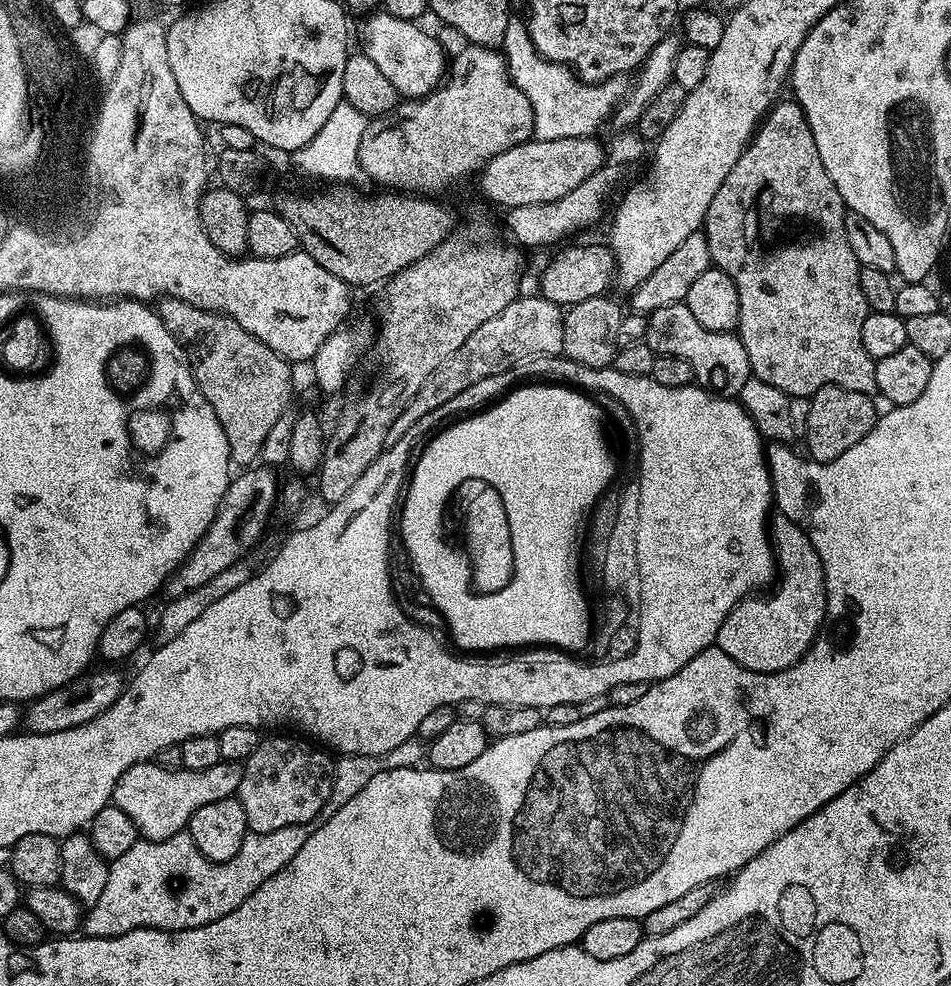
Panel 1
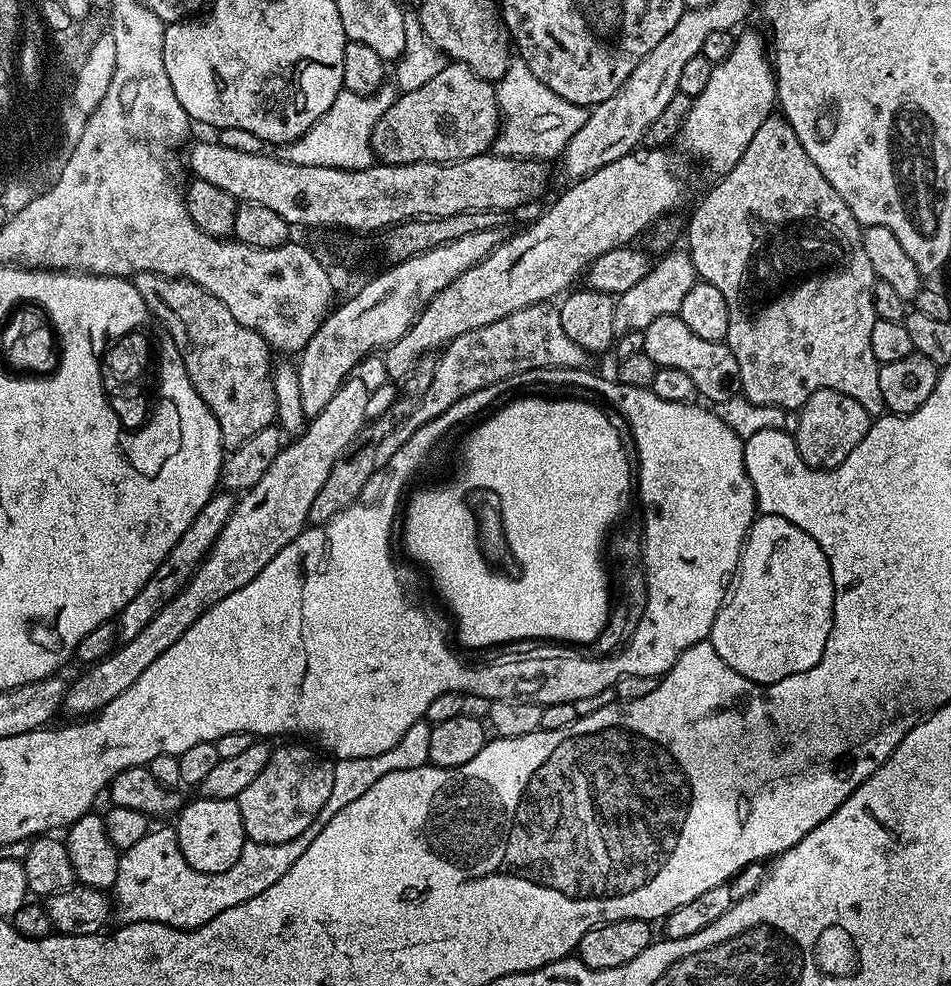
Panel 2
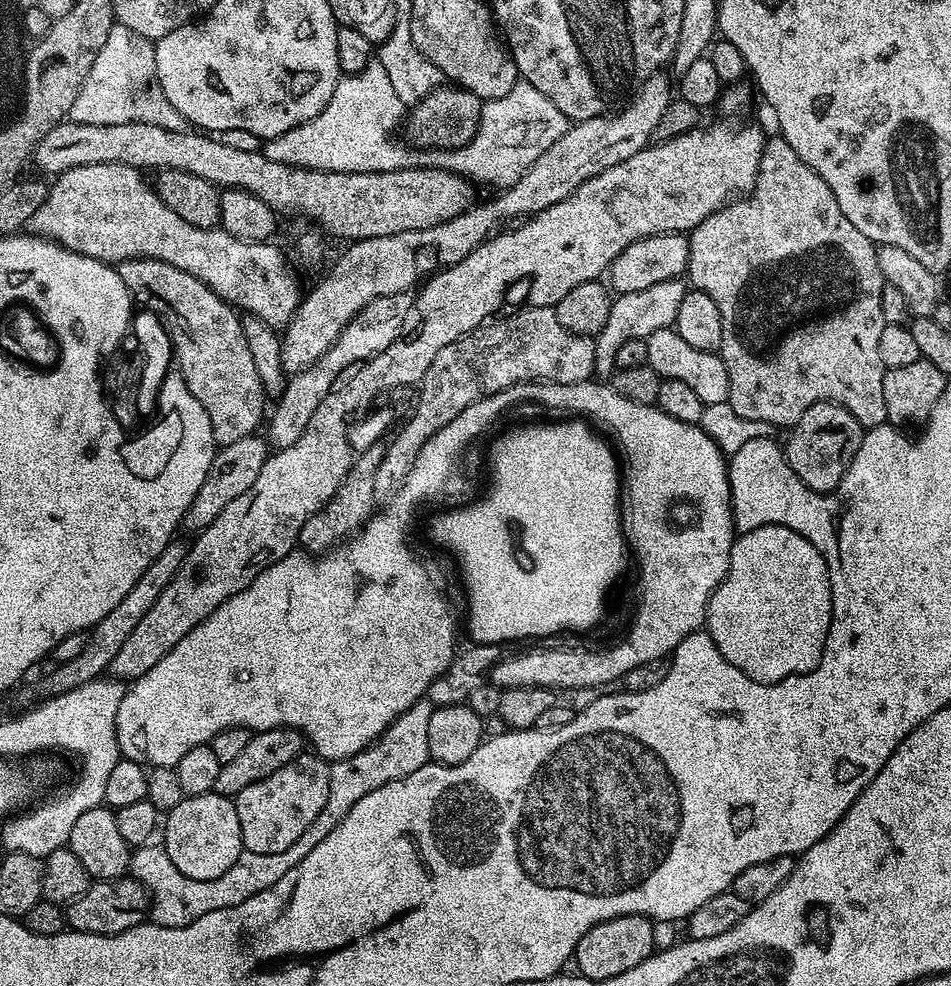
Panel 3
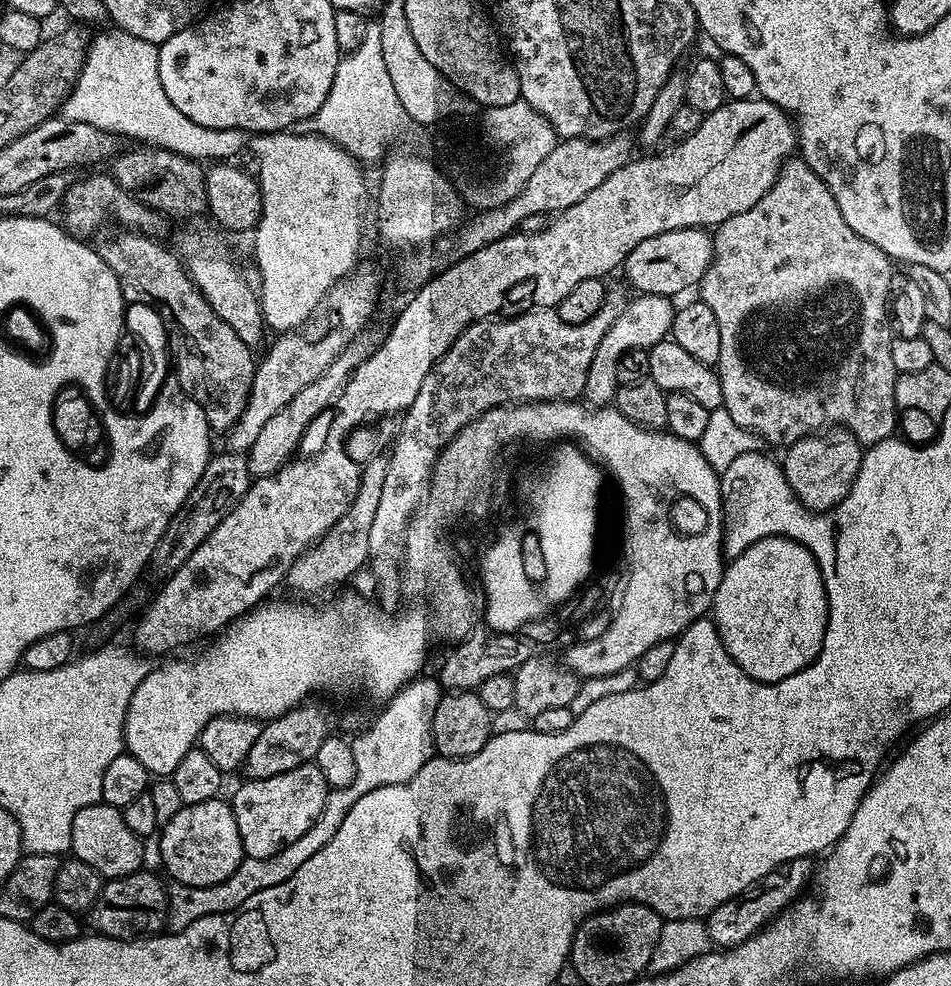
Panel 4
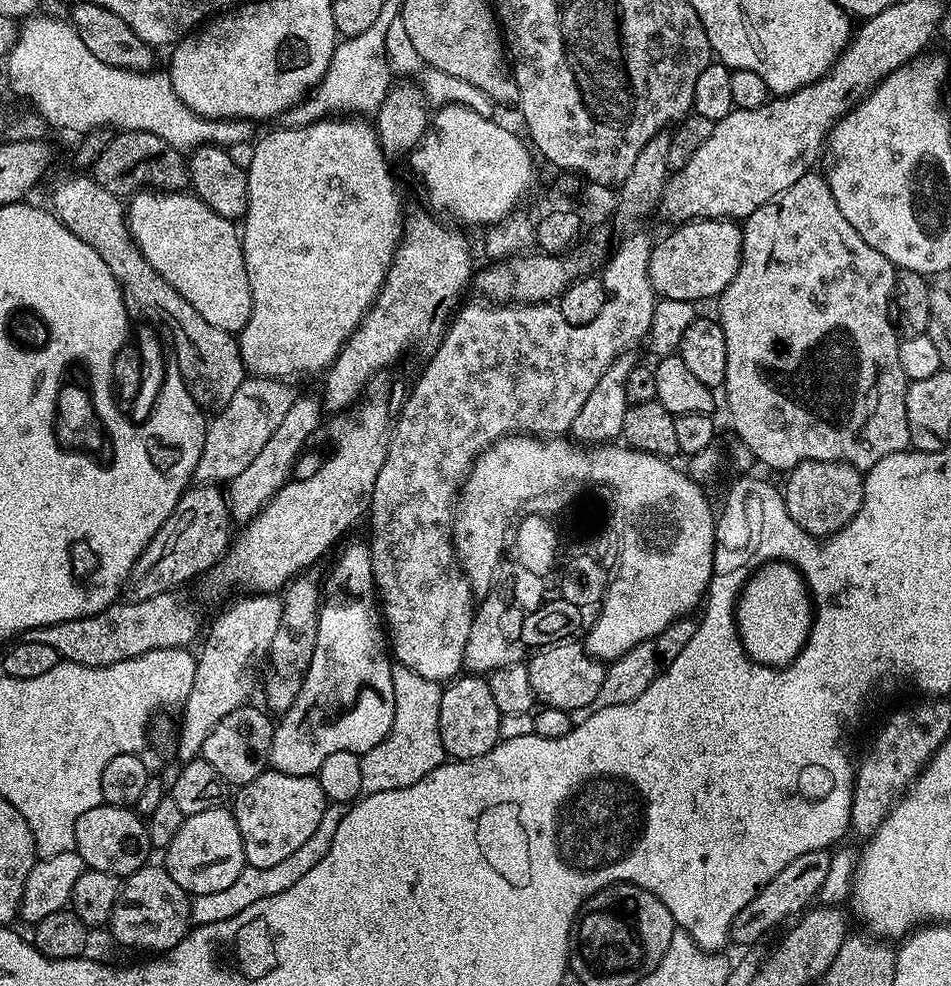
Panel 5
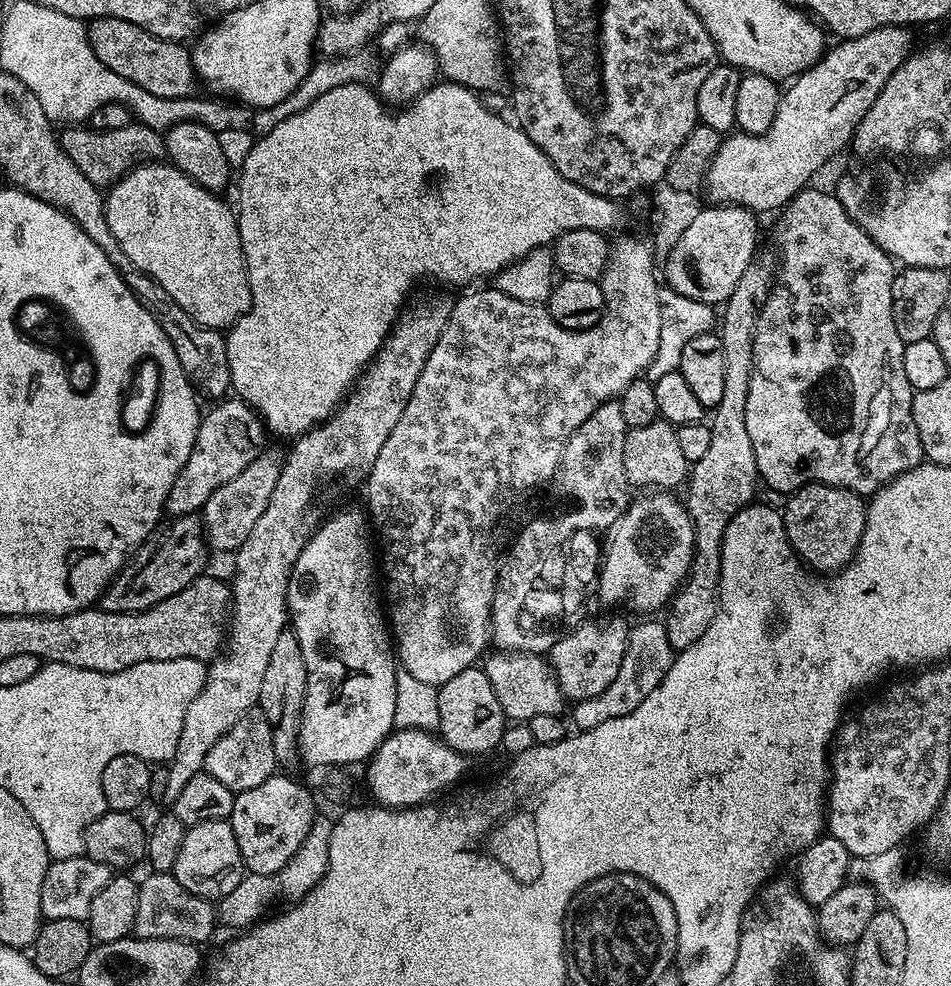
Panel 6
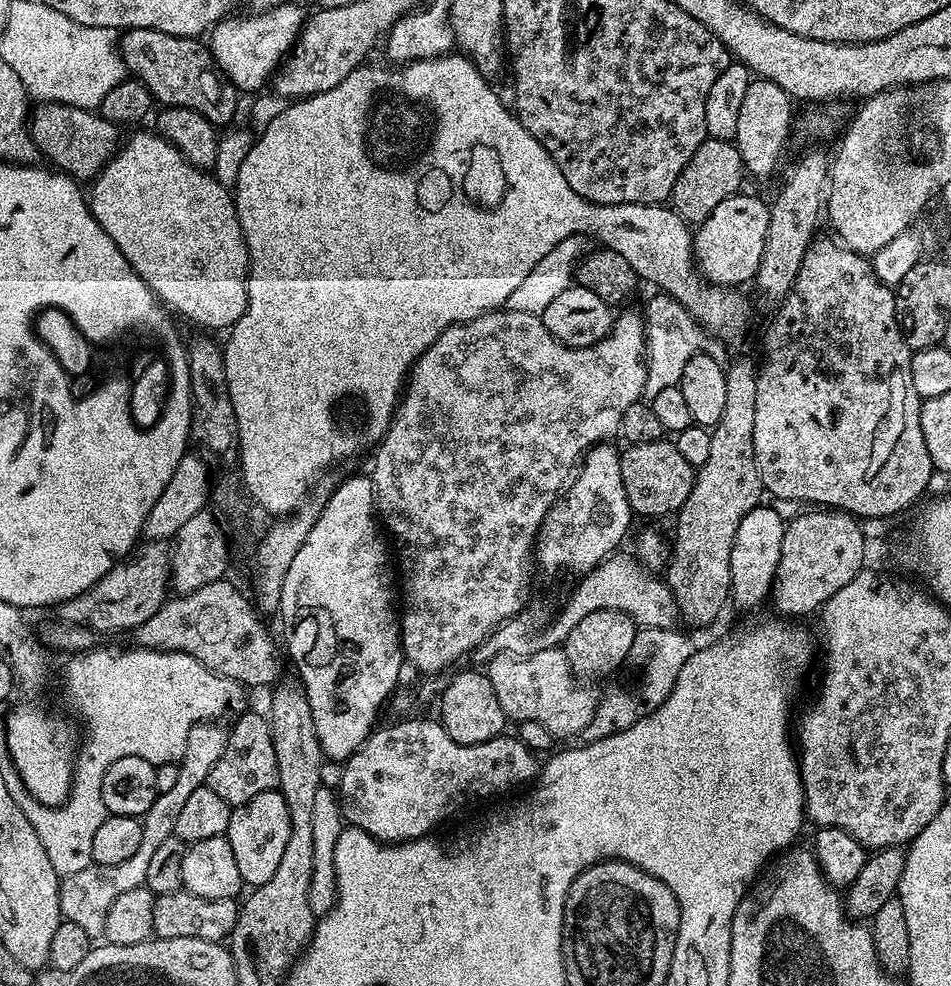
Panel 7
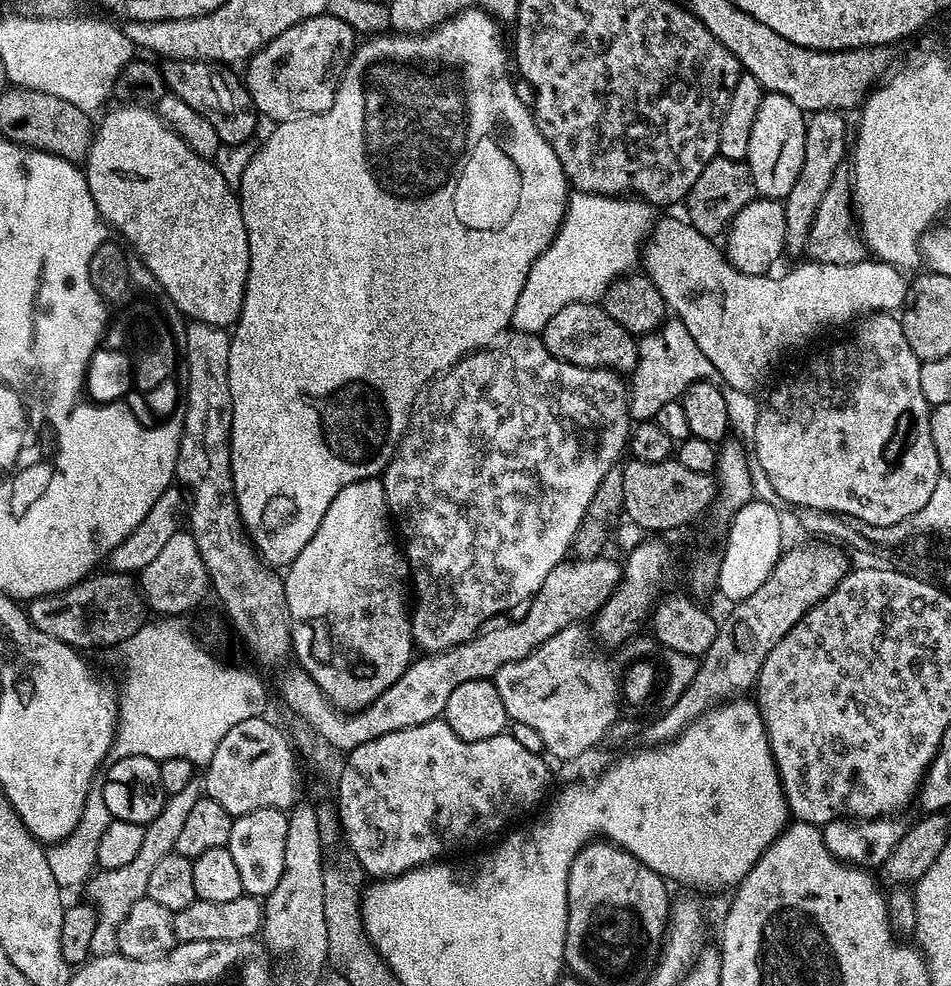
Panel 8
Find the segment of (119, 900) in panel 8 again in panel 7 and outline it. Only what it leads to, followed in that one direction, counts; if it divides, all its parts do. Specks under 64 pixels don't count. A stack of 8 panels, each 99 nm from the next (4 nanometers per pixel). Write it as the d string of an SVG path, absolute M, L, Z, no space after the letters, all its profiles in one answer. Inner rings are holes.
M205 722L195 724L190 730L190 738L186 738L186 750L178 761L178 778L175 785L171 790L159 793L154 806L150 806L150 810L142 818L142 846L138 846L134 858L118 862L118 866L91 864L86 866L86 870L78 870L78 874L70 874L61 879L60 914L63 919L82 926L82 930L86 930L90 937L103 937L106 914L110 906L114 906L114 898L118 898L118 894L126 894L126 890L134 890L144 884L152 855L158 851L158 846L162 846L162 842L166 842L166 838L174 834L174 822L178 822L178 814L184 808L190 794L207 785L214 762L222 758L222 750L226 750L228 741L228 728L219 728L218 725L216 722Z

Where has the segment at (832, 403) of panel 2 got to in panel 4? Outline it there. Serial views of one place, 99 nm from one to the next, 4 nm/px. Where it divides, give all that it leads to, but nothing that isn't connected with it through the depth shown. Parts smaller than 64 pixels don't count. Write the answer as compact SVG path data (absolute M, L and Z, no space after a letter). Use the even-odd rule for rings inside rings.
M839 426L829 427L810 436L803 436L798 442L787 445L788 452L782 459L782 467L786 474L786 482L790 482L790 490L810 509L811 512L828 512L831 508L836 508L846 494L850 494L854 478L860 469L860 457L862 455L862 445L852 437L852 433L846 428Z

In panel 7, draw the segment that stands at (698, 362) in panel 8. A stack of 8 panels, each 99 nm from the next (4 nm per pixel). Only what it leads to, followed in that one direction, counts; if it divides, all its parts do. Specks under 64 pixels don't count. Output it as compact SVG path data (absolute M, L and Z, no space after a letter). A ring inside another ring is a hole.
M661 292L654 294L646 310L644 309L645 337L649 344L646 352L647 376L644 383L644 396L647 399L652 399L659 391L666 390L669 386L678 386L686 362L705 347L704 340L708 338L705 330L681 303Z

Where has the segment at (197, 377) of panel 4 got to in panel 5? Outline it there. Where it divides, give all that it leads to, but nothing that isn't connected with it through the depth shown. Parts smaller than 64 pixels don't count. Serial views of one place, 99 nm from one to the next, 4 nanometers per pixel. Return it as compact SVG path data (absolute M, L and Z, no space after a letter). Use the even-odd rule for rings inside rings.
M76 174L60 180L52 188L51 211L68 227L74 238L82 238L106 266L110 266L110 274L120 284L129 305L141 308L148 316L153 316L155 323L172 335L172 348L176 351L174 362L186 382L186 390L194 398L194 402L205 410L219 410L234 398L234 390L242 386L246 378L246 369L242 362L242 354L237 337L225 329L210 326L162 274L158 274L146 262L146 258L132 241L126 219L126 204L119 196L104 190L102 186L88 174Z

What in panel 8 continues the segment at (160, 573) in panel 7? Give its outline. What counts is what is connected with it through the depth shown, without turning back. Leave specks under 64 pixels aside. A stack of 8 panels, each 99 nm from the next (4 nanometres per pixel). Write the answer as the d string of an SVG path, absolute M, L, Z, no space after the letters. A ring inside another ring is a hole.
M100 570L91 576L85 576L77 584L66 590L55 592L49 596L40 596L37 600L27 601L26 611L30 622L42 630L42 634L50 634L50 638L58 638L58 642L66 642L71 648L112 648L115 649L130 634L138 634L138 630L146 623L146 605L140 595L137 581L131 575L111 570Z

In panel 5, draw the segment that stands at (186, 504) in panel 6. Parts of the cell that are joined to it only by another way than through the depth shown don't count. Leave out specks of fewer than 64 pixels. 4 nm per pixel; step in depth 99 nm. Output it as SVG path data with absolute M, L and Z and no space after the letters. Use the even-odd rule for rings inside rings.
M249 375L234 390L234 398L207 421L208 429L202 442L202 454L198 458L195 479L201 484L223 485L238 478L254 457L262 451L262 446L274 434L274 429L282 423L282 417L298 398L292 393L291 383L275 378Z

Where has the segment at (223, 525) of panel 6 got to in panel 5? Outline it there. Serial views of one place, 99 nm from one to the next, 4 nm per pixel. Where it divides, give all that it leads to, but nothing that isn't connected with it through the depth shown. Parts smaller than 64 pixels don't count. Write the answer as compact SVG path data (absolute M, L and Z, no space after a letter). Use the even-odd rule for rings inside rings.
M301 395L282 417L282 423L274 429L274 434L254 457L254 462L250 462L250 466L246 466L246 470L242 470L238 478L227 481L228 510L232 513L233 521L247 522L255 518L267 506L275 492L288 483L293 475L292 467L295 466L304 443L315 434L316 427L320 424L320 412L322 413L322 404L317 397L315 400L312 396Z

